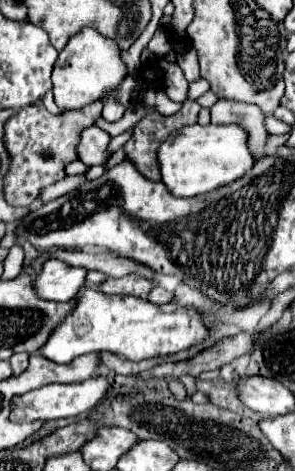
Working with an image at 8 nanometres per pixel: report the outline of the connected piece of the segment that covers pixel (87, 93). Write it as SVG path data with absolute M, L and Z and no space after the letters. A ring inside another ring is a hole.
M83 27L81 33L73 35L65 49L59 53L53 67L53 97L59 109L81 109L107 91L117 87L127 75L127 65L121 59L121 49L109 37L103 37L93 27Z

